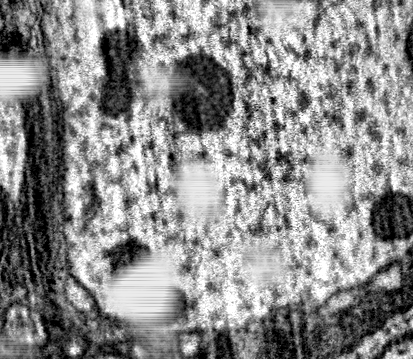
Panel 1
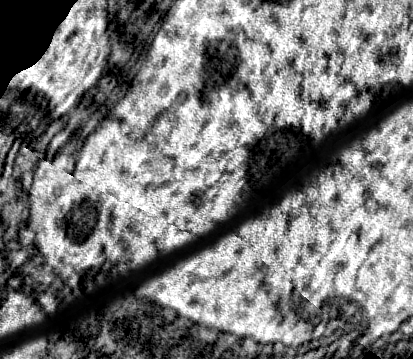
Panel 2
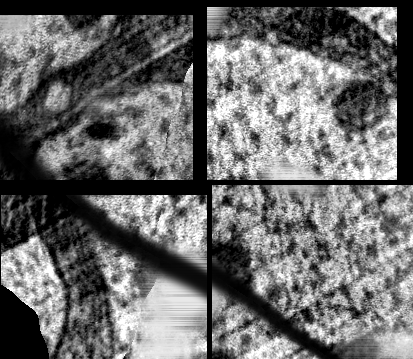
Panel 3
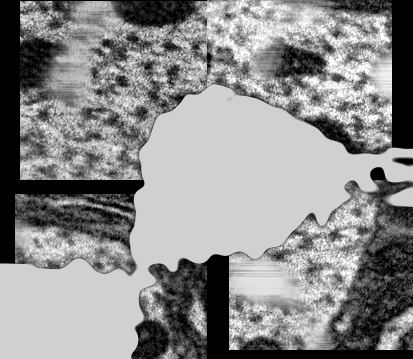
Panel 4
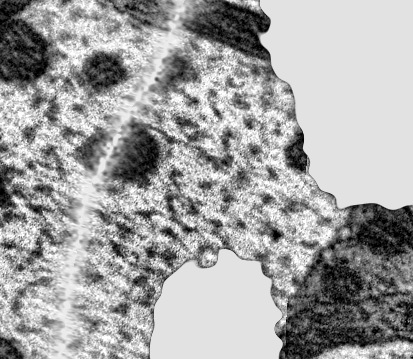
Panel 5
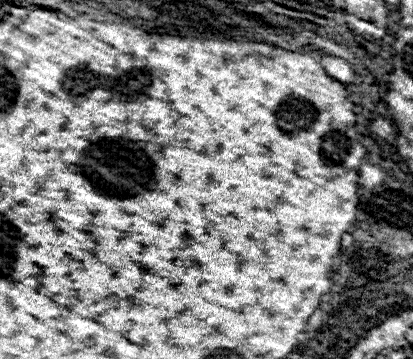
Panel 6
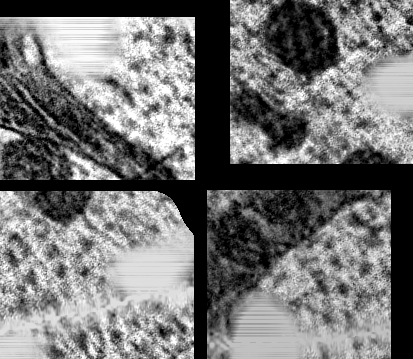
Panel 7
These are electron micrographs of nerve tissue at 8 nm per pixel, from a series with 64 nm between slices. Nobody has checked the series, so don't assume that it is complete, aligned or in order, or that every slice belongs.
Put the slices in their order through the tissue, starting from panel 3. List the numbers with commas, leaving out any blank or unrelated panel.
3, 5, 6, 1, 7, 4, 2

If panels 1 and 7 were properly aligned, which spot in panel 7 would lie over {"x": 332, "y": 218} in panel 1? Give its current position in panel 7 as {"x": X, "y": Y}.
{"x": 26, "y": 247}

